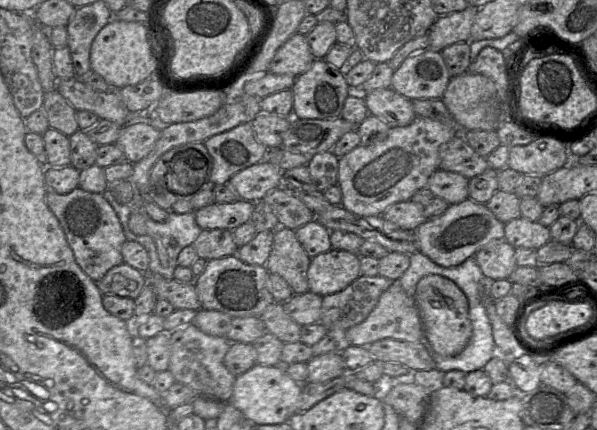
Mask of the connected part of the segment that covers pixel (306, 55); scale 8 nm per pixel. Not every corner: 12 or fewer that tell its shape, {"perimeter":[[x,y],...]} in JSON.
{"perimeter":[[297,32],[278,48],[268,72],[299,76],[314,57]]}

